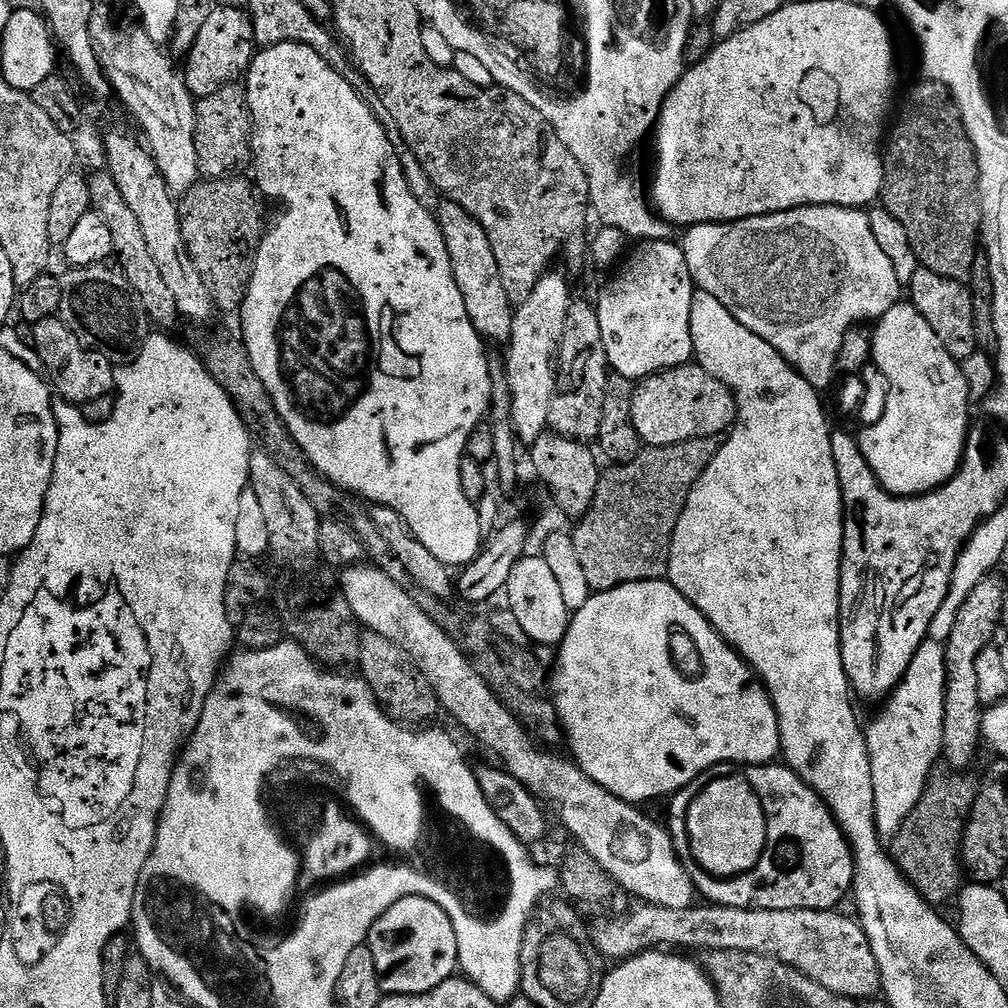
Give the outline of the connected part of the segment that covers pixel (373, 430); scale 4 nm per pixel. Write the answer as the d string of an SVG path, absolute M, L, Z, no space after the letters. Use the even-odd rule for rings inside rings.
M291 42L261 47L252 57L252 65L246 73L246 91L248 108L252 112L254 180L265 197L268 195L270 199L284 203L284 213L277 218L273 228L271 225L267 229L264 239L260 241L244 307L238 313L240 328L244 331L242 343L282 422L286 422L286 430L290 430L294 442L302 446L306 458L316 471L343 492L369 505L381 504L390 510L398 510L398 514L406 518L406 526L410 526L418 542L422 542L422 546L426 546L426 550L438 558L438 562L463 566L472 563L482 547L477 505L468 500L466 494L462 494L460 467L466 458L468 439L474 426L481 424L489 415L492 398L488 369L490 357L484 353L485 341L474 330L470 314L466 314L466 302L462 298L462 290L458 290L458 282L454 282L454 270L450 270L450 254L446 254L446 242L440 224L431 211L424 209L425 201L410 192L406 175L386 136L386 130L372 113L367 99L356 93L355 86L348 78L343 72L335 72L313 48L305 44Z

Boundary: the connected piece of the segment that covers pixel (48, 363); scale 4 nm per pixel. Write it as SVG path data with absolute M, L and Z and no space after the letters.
M53 318L33 324L31 347L36 348L36 356L41 364L39 367L46 373L47 383L59 399L83 406L90 402L90 398L113 395L118 379L117 369L102 354L84 347L81 340L64 325L63 320Z

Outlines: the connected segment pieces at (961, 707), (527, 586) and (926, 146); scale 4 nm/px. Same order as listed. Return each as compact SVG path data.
M991 574L978 586L974 586L970 598L962 602L962 610L958 610L958 622L950 630L944 653L946 654L946 690L944 691L944 750L943 759L953 769L967 769L967 764L976 756L976 747L982 744L980 734L980 718L982 701L978 694L978 658L982 650L993 643L996 628L1001 627L1002 610L1006 606L1004 600L1004 584L999 575Z
M525 555L514 566L508 579L506 597L508 608L516 619L516 624L536 644L552 644L558 646L568 632L570 613L566 602L562 602L562 590L554 579L550 566L546 566L543 555Z
M924 78L921 81L909 90L896 120L896 129L893 132L891 129L886 140L882 204L894 214L894 218L898 218L898 222L902 222L919 267L934 270L934 274L942 274L942 278L964 282L972 275L981 243L983 212L980 209L978 162L972 164L974 146L951 93L946 86L933 80Z

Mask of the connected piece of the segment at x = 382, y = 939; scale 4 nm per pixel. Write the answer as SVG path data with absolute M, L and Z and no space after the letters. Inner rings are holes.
M407 896L394 902L394 906L374 922L366 946L370 954L374 954L380 991L384 994L409 996L429 992L434 986L451 980L458 972L458 940L451 918L430 898Z

